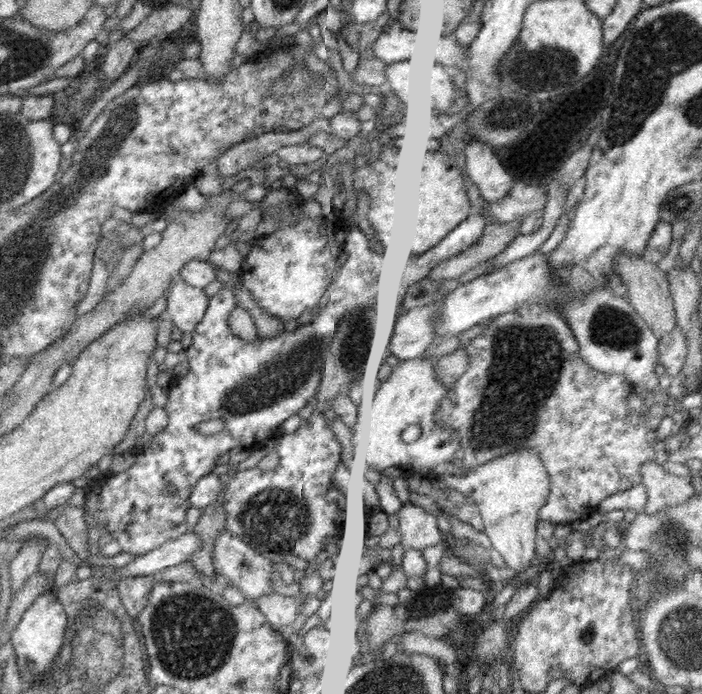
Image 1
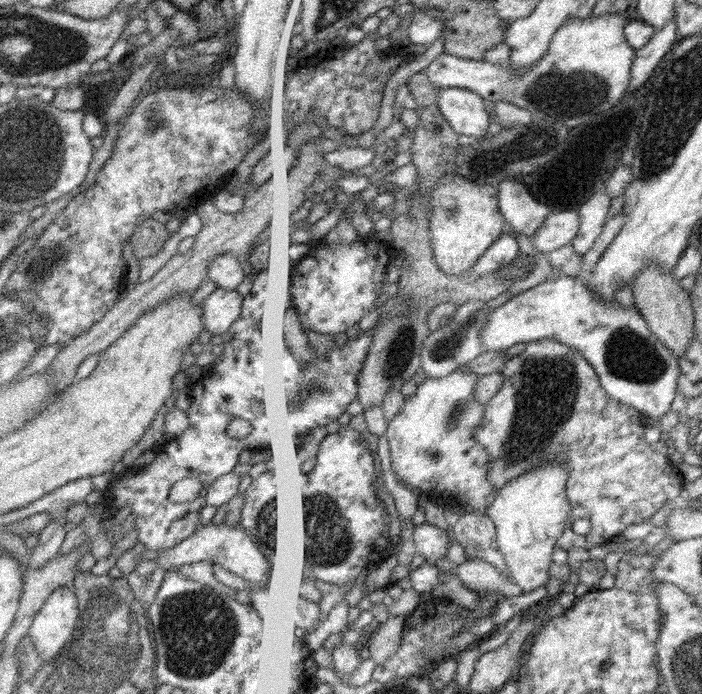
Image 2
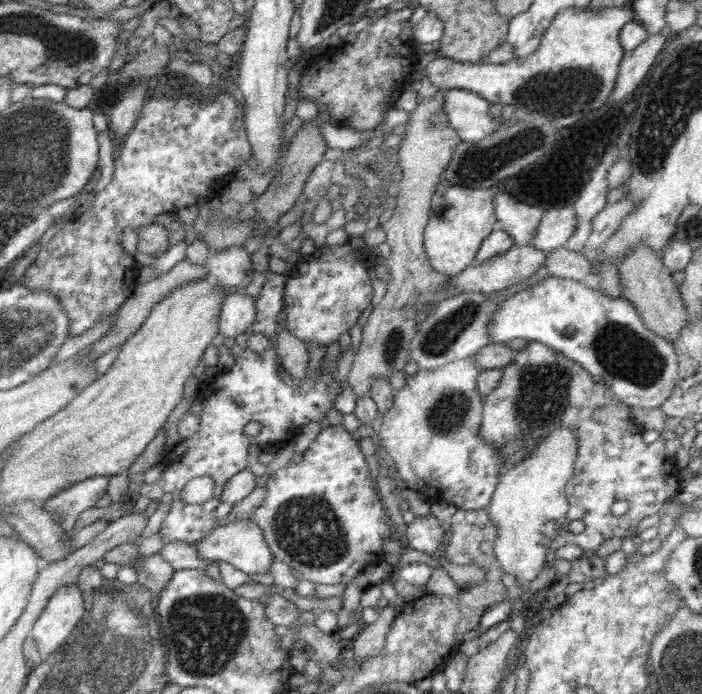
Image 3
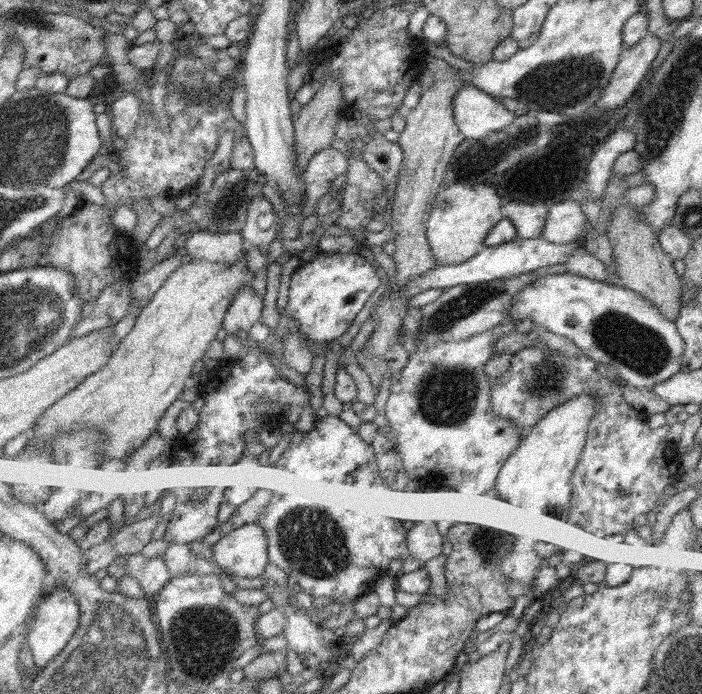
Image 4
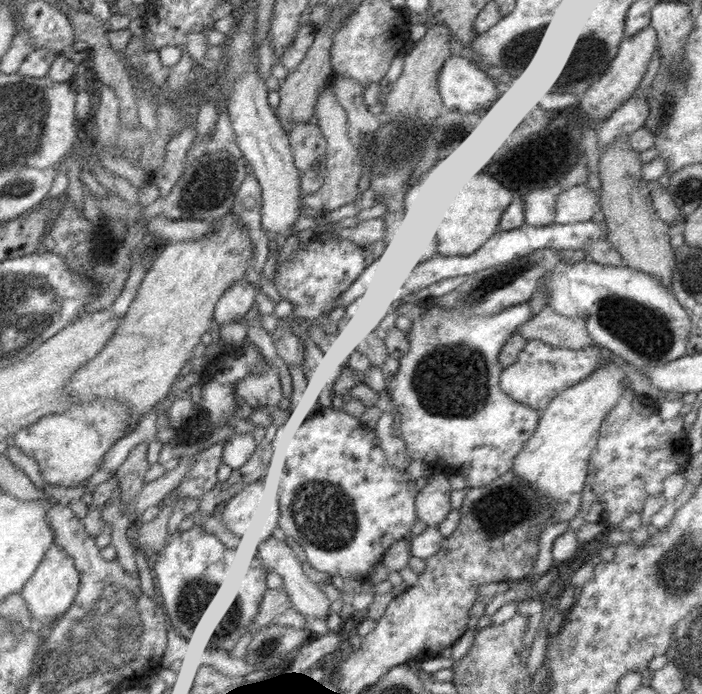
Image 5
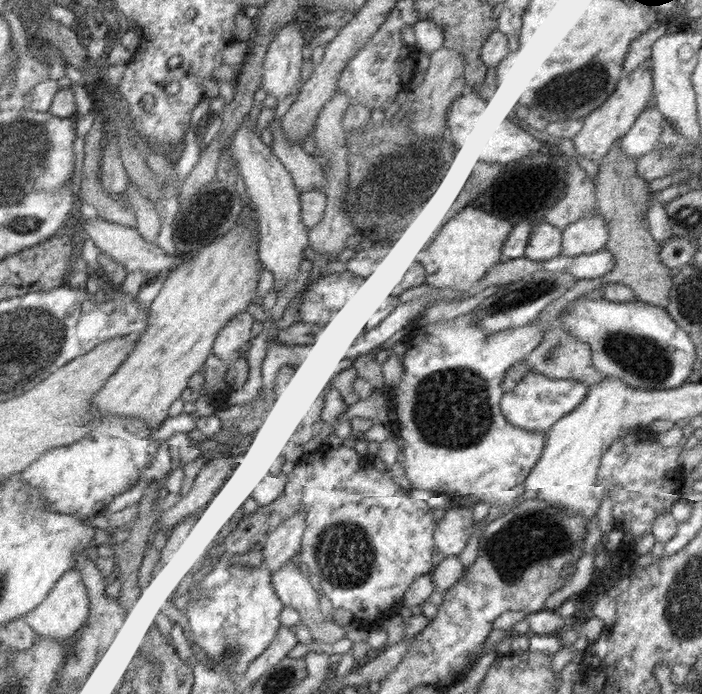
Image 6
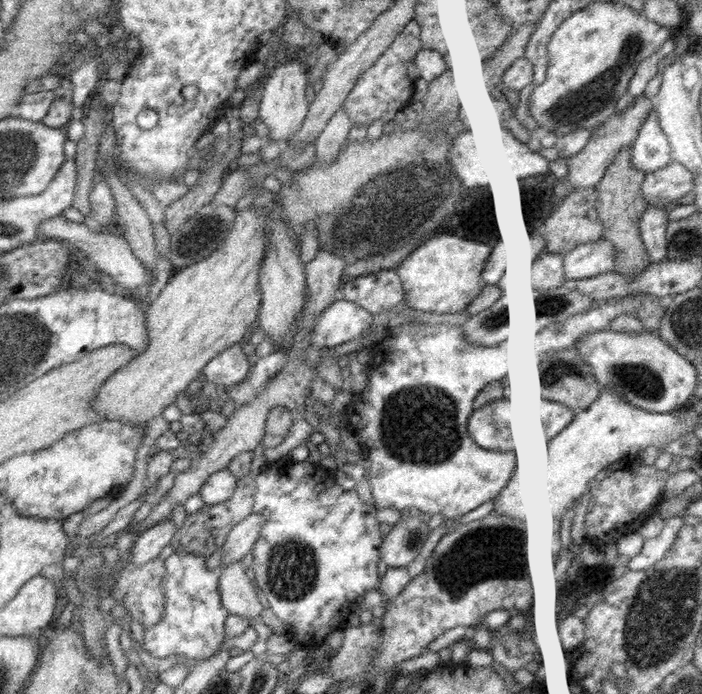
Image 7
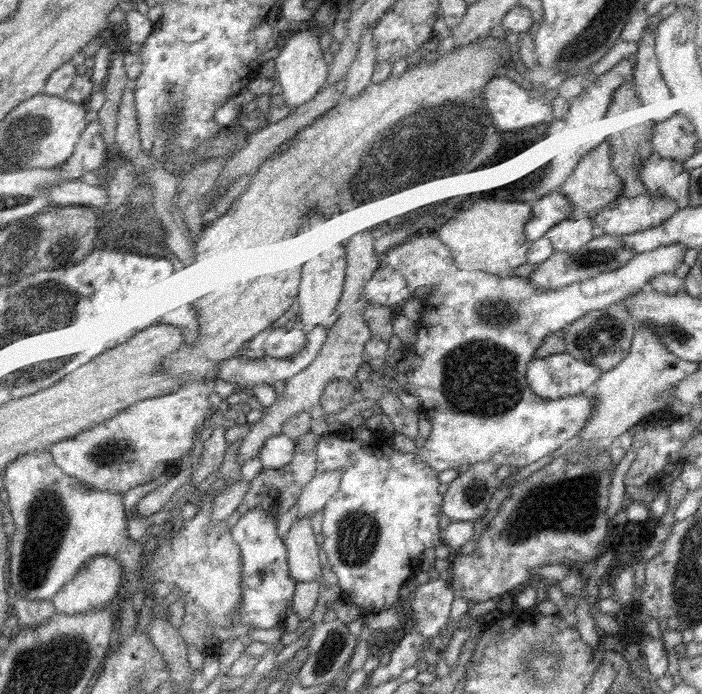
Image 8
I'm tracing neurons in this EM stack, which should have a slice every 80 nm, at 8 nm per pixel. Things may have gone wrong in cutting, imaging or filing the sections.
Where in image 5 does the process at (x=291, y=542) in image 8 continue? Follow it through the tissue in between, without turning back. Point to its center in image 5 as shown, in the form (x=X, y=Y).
(x=274, y=556)

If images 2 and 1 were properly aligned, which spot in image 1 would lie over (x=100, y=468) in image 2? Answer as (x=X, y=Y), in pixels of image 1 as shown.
(x=86, y=472)

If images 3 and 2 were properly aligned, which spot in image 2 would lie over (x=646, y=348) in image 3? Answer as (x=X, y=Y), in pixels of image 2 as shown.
(x=652, y=349)

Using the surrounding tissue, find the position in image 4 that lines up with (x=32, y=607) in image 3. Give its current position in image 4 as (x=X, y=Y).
(x=31, y=619)

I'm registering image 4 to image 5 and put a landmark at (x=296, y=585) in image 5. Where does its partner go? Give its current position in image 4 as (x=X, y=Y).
(x=285, y=613)

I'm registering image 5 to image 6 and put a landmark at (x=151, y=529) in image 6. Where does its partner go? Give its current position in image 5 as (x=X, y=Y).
(x=140, y=498)

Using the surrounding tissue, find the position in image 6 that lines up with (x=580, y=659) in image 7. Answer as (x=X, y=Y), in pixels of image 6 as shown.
(x=622, y=640)

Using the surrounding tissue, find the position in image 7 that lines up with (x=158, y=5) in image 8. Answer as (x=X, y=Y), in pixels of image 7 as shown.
(x=140, y=36)

